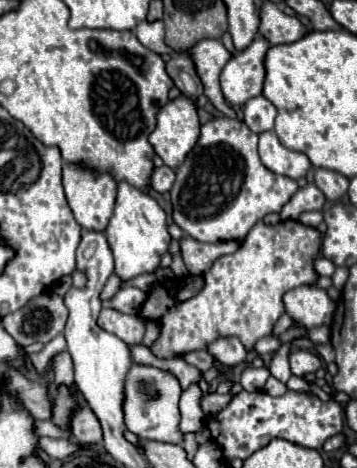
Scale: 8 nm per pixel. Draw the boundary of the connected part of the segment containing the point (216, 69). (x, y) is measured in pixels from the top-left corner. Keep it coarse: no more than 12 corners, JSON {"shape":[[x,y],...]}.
{"shape":[[203,39],[189,57],[203,83],[205,95],[227,117],[219,85],[231,55],[219,39]]}

